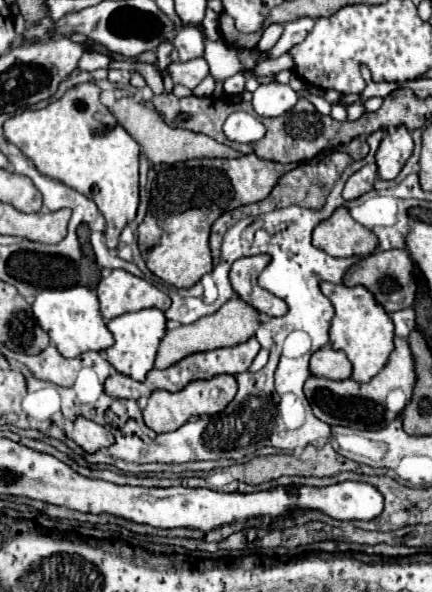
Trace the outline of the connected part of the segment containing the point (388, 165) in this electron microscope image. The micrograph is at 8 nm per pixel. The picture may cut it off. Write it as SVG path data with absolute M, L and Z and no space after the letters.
M405 126L393 128L379 144L377 150L377 166L379 166L379 178L393 180L407 158L413 152L413 138Z

